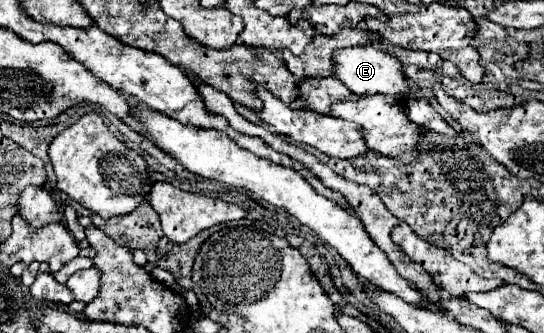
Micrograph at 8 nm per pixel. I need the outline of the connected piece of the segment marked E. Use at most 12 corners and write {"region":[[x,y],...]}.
{"region":[[370,48],[336,50],[334,74],[358,96],[416,98],[402,62]]}

